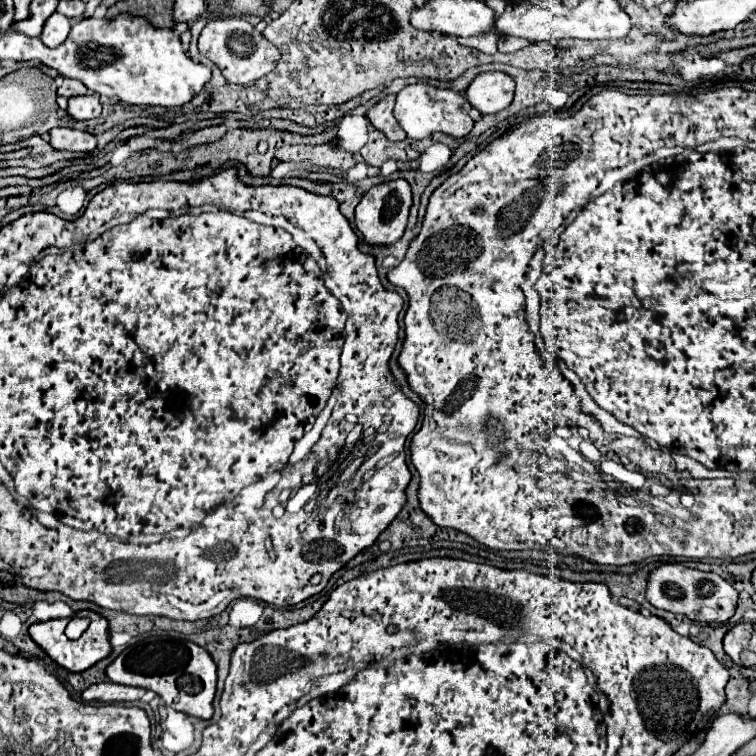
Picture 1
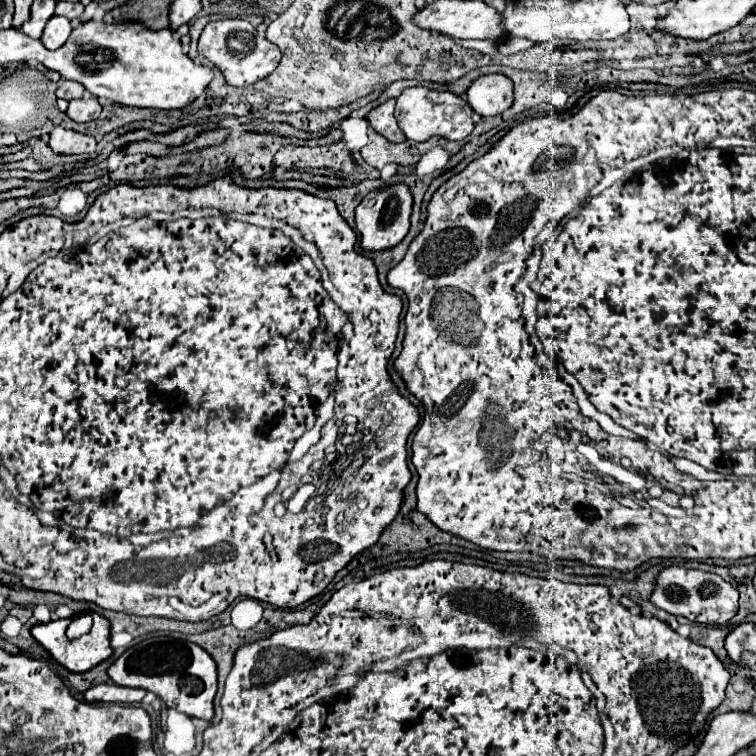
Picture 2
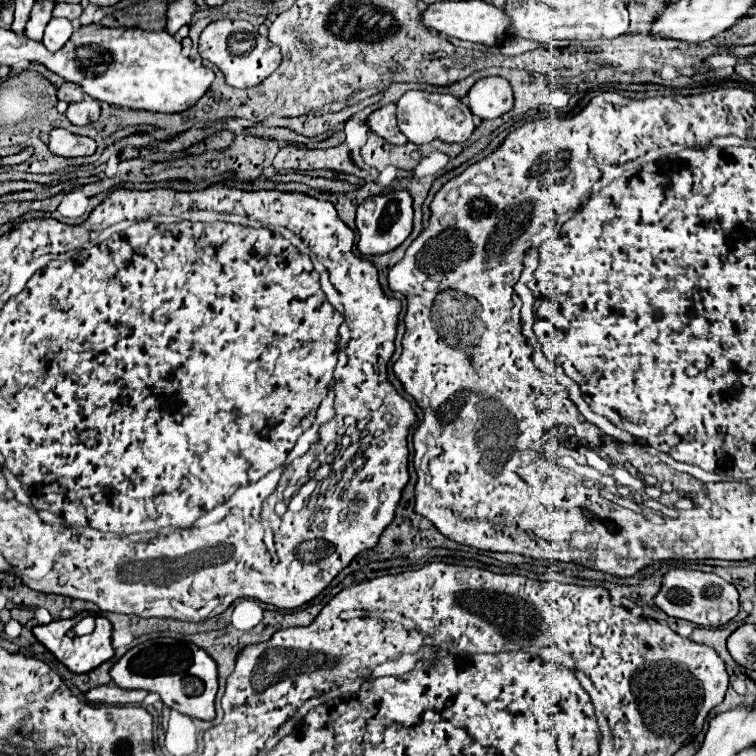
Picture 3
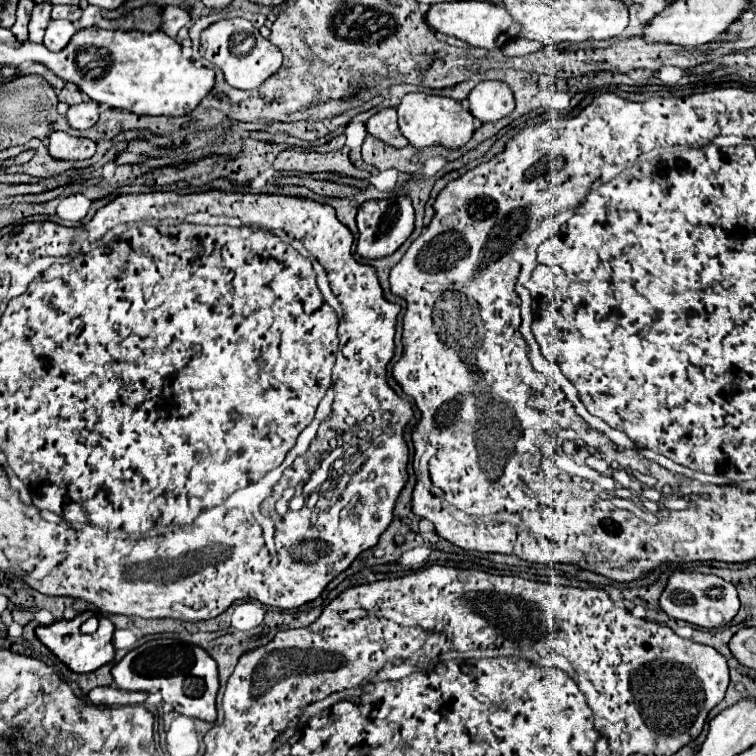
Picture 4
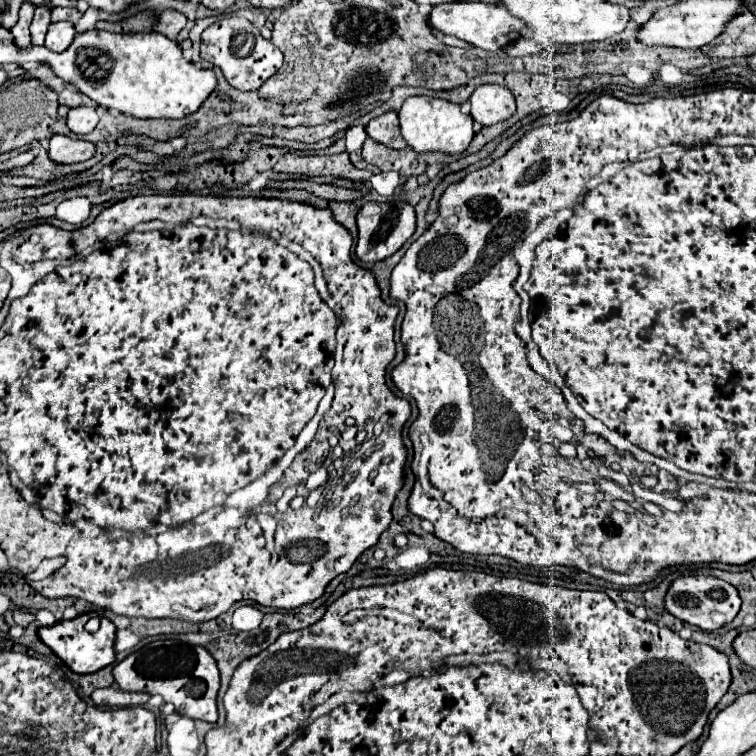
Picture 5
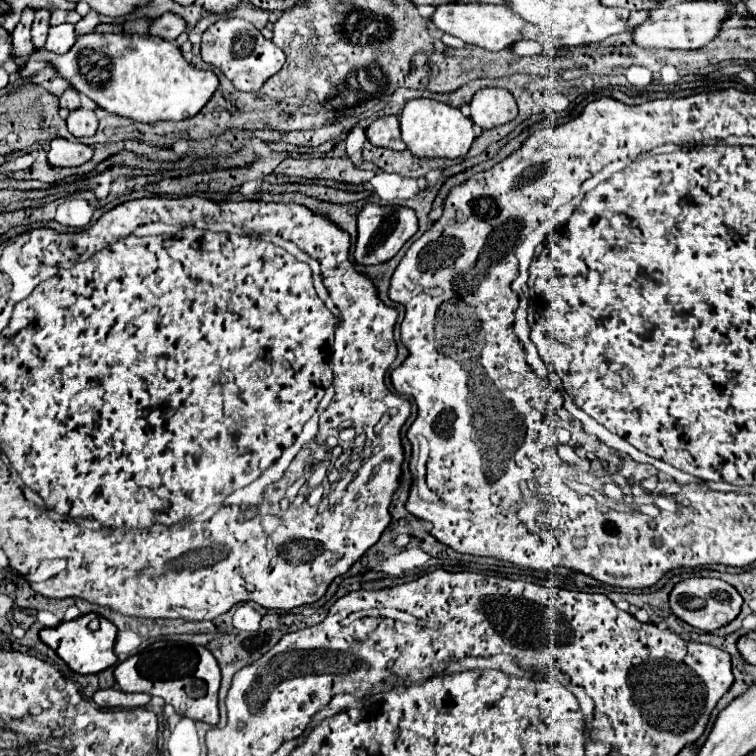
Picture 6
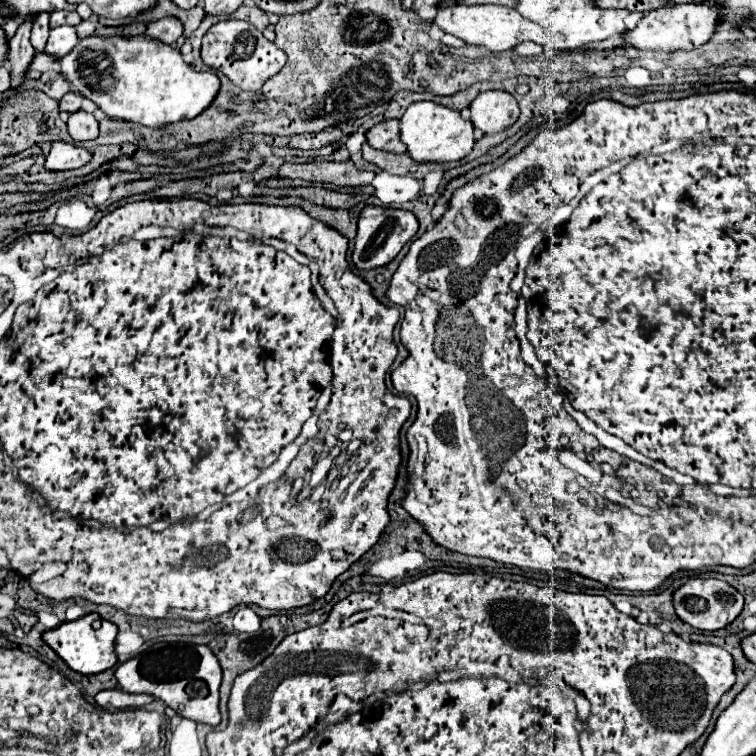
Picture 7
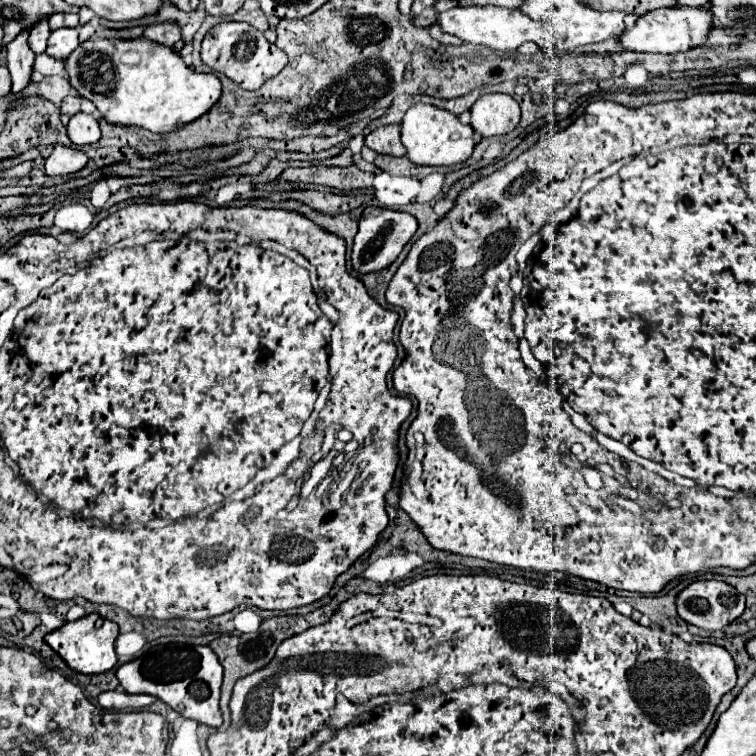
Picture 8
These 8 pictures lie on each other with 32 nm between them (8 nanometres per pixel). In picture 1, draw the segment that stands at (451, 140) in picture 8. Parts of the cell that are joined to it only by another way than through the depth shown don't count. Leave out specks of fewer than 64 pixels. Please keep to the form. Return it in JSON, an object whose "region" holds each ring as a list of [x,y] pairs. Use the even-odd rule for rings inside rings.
{"region":[[[410,84],[406,86],[398,96],[396,96],[396,108],[394,116],[400,122],[400,128],[406,132],[408,138],[412,140],[422,140],[432,136],[434,132],[448,134],[452,138],[466,138],[474,126],[474,120],[470,118],[472,106],[468,100],[454,92],[454,90],[440,90],[430,84]]]}

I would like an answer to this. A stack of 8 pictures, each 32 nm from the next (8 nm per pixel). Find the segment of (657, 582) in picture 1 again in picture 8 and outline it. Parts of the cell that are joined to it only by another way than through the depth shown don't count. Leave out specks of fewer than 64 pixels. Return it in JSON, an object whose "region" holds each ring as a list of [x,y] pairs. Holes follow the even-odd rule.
{"region":[[[696,580],[678,594],[678,614],[688,624],[694,624],[704,630],[722,630],[726,624],[740,618],[746,608],[746,596],[740,594],[734,586],[718,580]]]}

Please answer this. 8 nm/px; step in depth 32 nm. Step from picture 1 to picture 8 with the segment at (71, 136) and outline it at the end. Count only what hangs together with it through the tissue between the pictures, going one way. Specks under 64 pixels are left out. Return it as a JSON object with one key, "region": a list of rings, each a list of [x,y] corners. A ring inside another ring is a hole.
{"region":[[[56,144],[52,154],[44,162],[44,168],[46,168],[44,172],[48,176],[68,176],[82,170],[86,162],[88,162],[88,156],[84,152]]]}

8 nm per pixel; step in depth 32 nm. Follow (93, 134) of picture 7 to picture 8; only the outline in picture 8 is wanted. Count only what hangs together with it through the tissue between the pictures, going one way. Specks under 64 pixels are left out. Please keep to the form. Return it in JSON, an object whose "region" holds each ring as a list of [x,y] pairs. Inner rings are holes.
{"region":[[[76,114],[70,118],[68,124],[68,138],[76,146],[88,146],[96,144],[100,140],[100,128],[98,122],[90,114]]]}

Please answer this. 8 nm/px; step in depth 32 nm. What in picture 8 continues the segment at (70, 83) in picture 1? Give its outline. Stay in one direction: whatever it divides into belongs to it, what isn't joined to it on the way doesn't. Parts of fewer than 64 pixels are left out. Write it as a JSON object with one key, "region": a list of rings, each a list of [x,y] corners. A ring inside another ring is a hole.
{"region":[[[66,96],[64,102],[62,102],[62,114],[68,114],[68,116],[74,116],[80,112],[80,98],[72,98],[72,96]]]}

